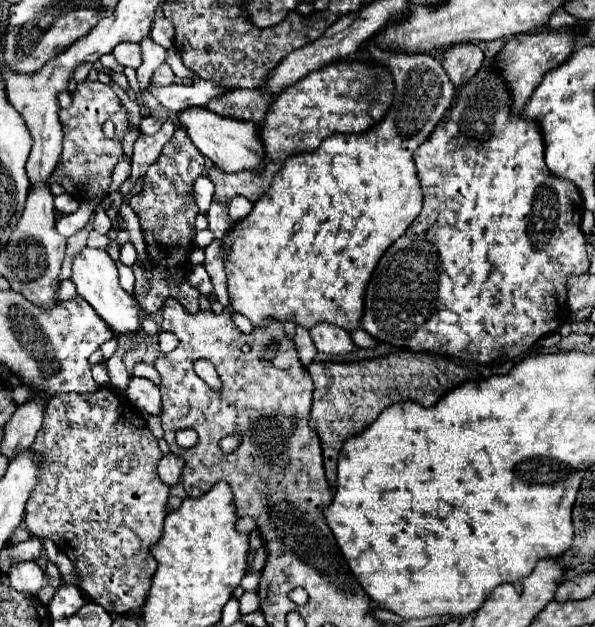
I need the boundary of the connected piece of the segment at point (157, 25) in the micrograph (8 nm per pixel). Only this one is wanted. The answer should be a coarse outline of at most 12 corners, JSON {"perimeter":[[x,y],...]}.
{"perimeter":[[159,17],[151,29],[155,43],[171,49],[175,27],[169,19]]}

